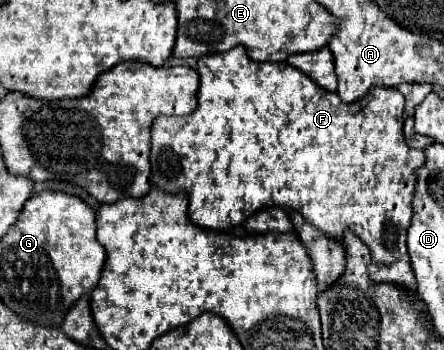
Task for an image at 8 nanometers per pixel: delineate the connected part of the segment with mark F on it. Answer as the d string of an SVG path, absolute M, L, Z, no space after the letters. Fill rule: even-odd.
M234 47L226 53L216 53L216 55L206 55L198 59L198 75L200 75L200 89L198 89L198 109L186 117L158 117L152 125L152 183L154 187L166 191L166 193L186 193L188 195L188 217L192 219L194 225L210 229L210 231L228 231L232 227L242 225L248 217L258 213L260 209L266 207L284 207L298 211L308 223L318 227L328 239L340 241L346 229L354 231L364 245L368 245L372 261L368 265L368 273L372 281L376 283L396 283L402 289L414 291L416 293L416 279L412 267L410 267L410 257L406 249L406 231L410 225L412 217L412 191L416 183L414 171L426 163L424 151L420 149L410 149L404 143L404 95L398 89L390 87L376 87L368 99L356 101L356 103L342 103L336 93L324 91L322 87L316 87L312 79L308 79L302 71L296 71L296 67L288 63L252 63L244 51L244 47Z

